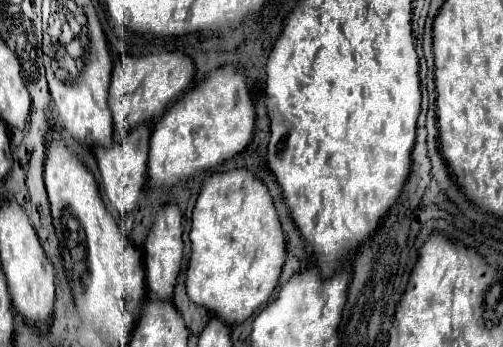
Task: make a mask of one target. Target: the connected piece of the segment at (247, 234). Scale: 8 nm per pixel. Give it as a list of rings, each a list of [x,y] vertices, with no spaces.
[[[233,169],[225,173],[213,173],[203,181],[191,215],[189,239],[191,255],[187,263],[185,285],[187,295],[193,303],[213,313],[219,313],[219,317],[227,323],[241,323],[255,309],[269,301],[273,289],[277,287],[281,267],[285,263],[285,235],[267,185],[261,179],[257,179],[251,171]]]

